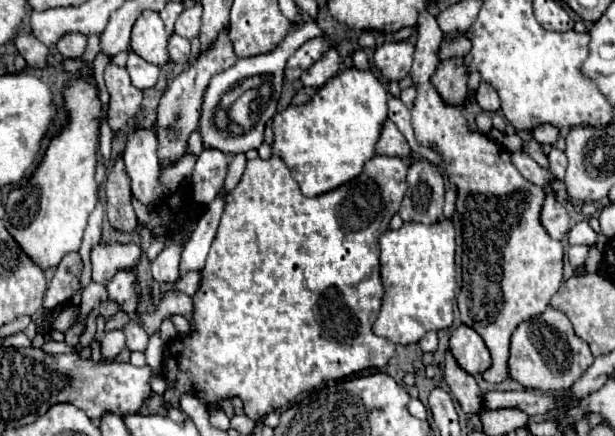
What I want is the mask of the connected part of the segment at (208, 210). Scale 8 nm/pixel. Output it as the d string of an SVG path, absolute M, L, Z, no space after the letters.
M222 188L216 198L204 208L204 214L200 216L194 232L190 234L184 252L182 252L182 260L180 260L180 272L186 274L190 270L202 270L210 244L216 236L218 224L220 224L220 216L224 212L224 204L226 204L226 190Z

